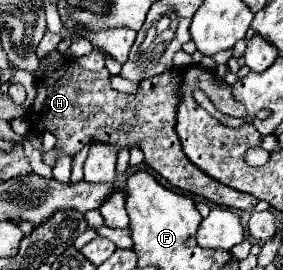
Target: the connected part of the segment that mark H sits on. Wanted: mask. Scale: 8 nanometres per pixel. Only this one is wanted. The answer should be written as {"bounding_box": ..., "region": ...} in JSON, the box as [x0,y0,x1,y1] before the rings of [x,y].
{"bounding_box":[27,60,259,210],"region":[[[75,60],[65,62],[59,70],[49,72],[45,78],[37,82],[37,96],[27,110],[27,120],[31,124],[31,132],[43,134],[51,132],[57,142],[51,152],[45,152],[41,160],[47,166],[55,166],[59,154],[75,156],[85,144],[111,144],[119,152],[121,148],[137,146],[143,152],[143,162],[161,174],[169,184],[183,192],[191,192],[197,196],[207,198],[213,204],[239,208],[239,210],[253,210],[259,202],[255,196],[237,192],[207,174],[203,174],[197,166],[189,162],[183,154],[181,144],[175,132],[175,114],[179,104],[179,84],[181,76],[177,70],[167,70],[161,76],[147,78],[139,84],[139,92],[135,96],[121,94],[111,88],[109,72],[103,68],[99,72],[81,70]]]}

